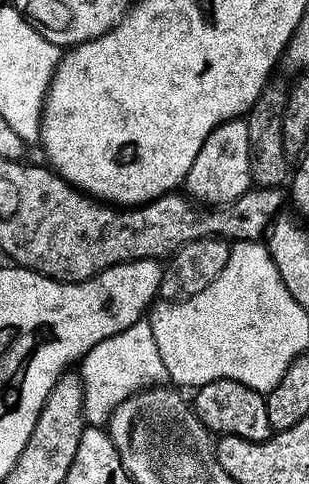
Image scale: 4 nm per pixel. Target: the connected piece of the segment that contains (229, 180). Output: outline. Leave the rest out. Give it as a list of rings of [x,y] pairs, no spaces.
[[[236,119],[223,121],[201,143],[201,151],[197,151],[197,159],[193,159],[193,167],[189,167],[189,175],[185,189],[196,202],[207,207],[228,205],[237,200],[252,188],[251,172],[249,171],[249,127],[246,120]]]

